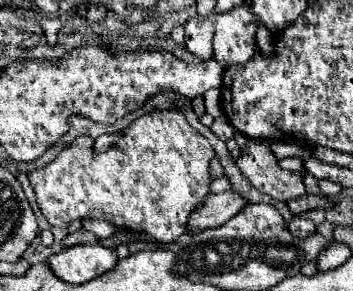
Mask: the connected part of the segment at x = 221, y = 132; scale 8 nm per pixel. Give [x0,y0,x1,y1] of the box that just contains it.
[211,116,235,142]

